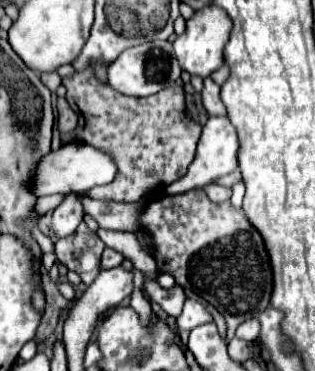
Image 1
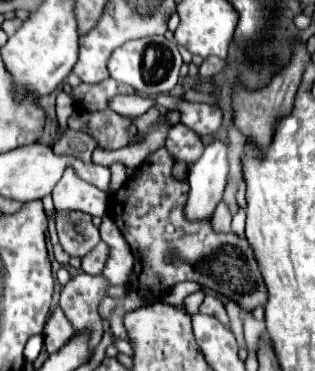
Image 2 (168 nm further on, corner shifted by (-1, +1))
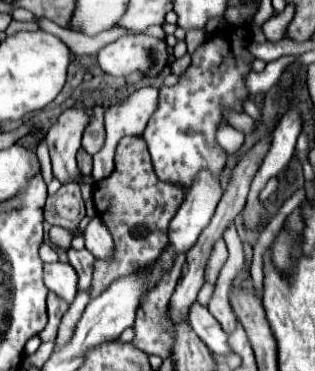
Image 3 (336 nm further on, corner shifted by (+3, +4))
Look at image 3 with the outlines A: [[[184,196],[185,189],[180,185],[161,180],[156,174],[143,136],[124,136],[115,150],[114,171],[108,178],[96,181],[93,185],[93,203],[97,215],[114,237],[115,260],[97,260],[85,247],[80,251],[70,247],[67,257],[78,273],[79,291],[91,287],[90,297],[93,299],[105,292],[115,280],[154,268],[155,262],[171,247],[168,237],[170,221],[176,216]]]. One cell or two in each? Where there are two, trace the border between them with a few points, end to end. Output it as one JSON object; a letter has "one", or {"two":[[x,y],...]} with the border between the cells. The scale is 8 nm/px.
{"A":{"two":[[96,258],[93,263],[91,287]]}}

